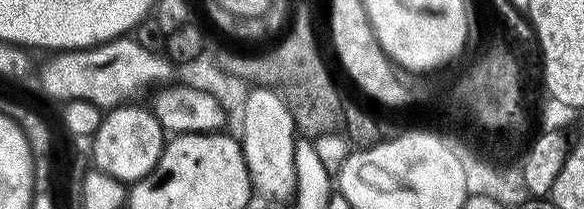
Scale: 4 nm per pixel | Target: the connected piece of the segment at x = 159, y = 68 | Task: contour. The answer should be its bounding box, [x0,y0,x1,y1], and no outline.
[41,37,175,109]

